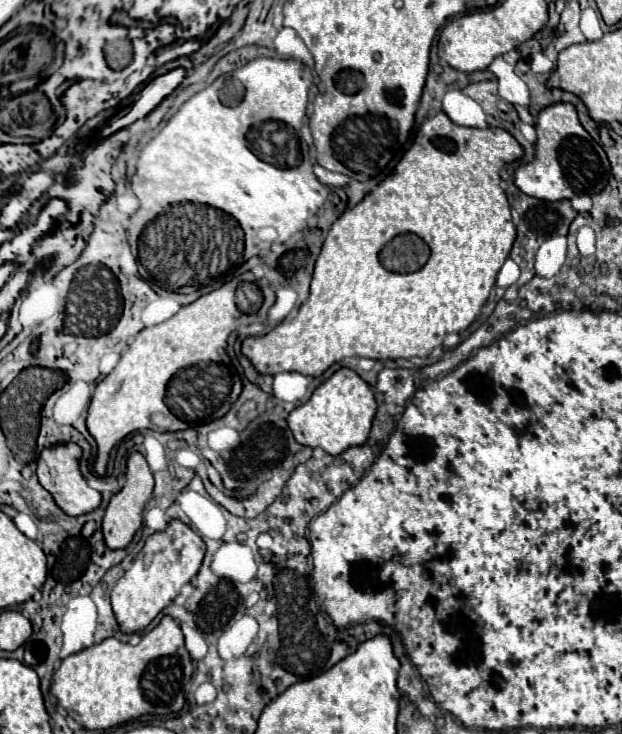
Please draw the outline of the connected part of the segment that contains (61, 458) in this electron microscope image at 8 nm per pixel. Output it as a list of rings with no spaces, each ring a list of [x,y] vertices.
[[[69,442],[69,444],[57,444],[51,448],[45,448],[37,458],[39,484],[53,496],[55,504],[67,516],[81,516],[81,514],[93,512],[101,504],[101,494],[97,490],[89,488],[85,478],[79,472],[79,456],[81,456],[81,448],[73,442]]]

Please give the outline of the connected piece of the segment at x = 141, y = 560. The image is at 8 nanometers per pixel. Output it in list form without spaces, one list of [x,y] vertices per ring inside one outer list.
[[[173,520],[167,526],[167,530],[151,534],[145,540],[145,546],[139,552],[133,566],[123,574],[123,578],[119,578],[111,592],[113,612],[121,632],[133,634],[147,628],[151,620],[175,600],[181,586],[187,584],[199,572],[203,554],[205,554],[203,540],[179,520]]]

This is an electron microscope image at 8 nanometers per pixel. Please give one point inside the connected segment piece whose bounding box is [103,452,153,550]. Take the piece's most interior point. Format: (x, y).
(122, 519)

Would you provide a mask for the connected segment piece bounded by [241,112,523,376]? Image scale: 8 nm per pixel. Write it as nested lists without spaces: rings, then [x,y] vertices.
[[[445,112],[425,120],[393,174],[369,192],[355,208],[341,214],[331,226],[315,262],[309,298],[301,304],[297,316],[289,322],[285,320],[277,324],[265,336],[245,338],[241,352],[259,374],[271,376],[287,370],[321,376],[331,364],[351,356],[373,360],[429,356],[433,348],[443,344],[449,332],[461,332],[471,326],[495,286],[499,268],[509,256],[515,242],[515,230],[507,196],[499,186],[499,172],[521,156],[521,144],[507,130],[457,126]]]

